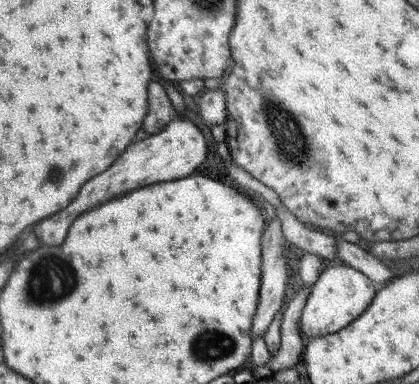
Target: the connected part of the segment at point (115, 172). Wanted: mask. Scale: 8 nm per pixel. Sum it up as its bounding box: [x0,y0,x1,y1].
[33,115,207,246]

